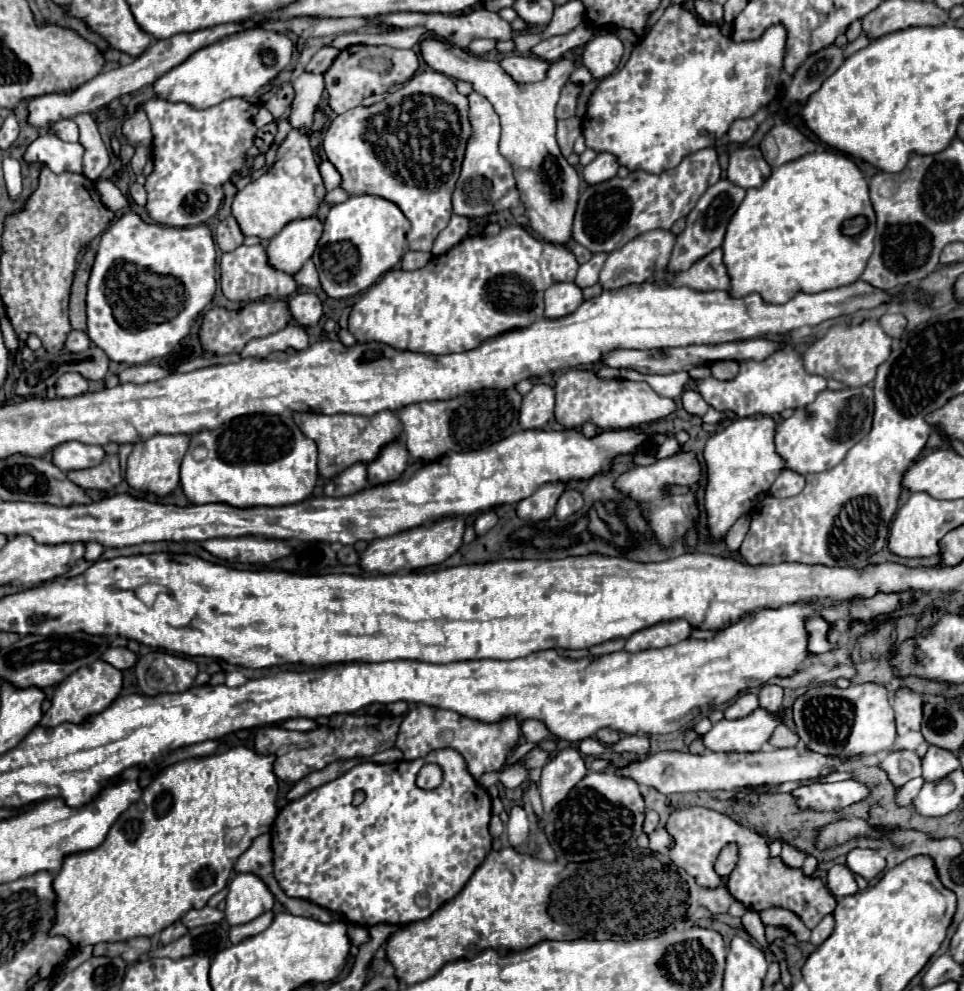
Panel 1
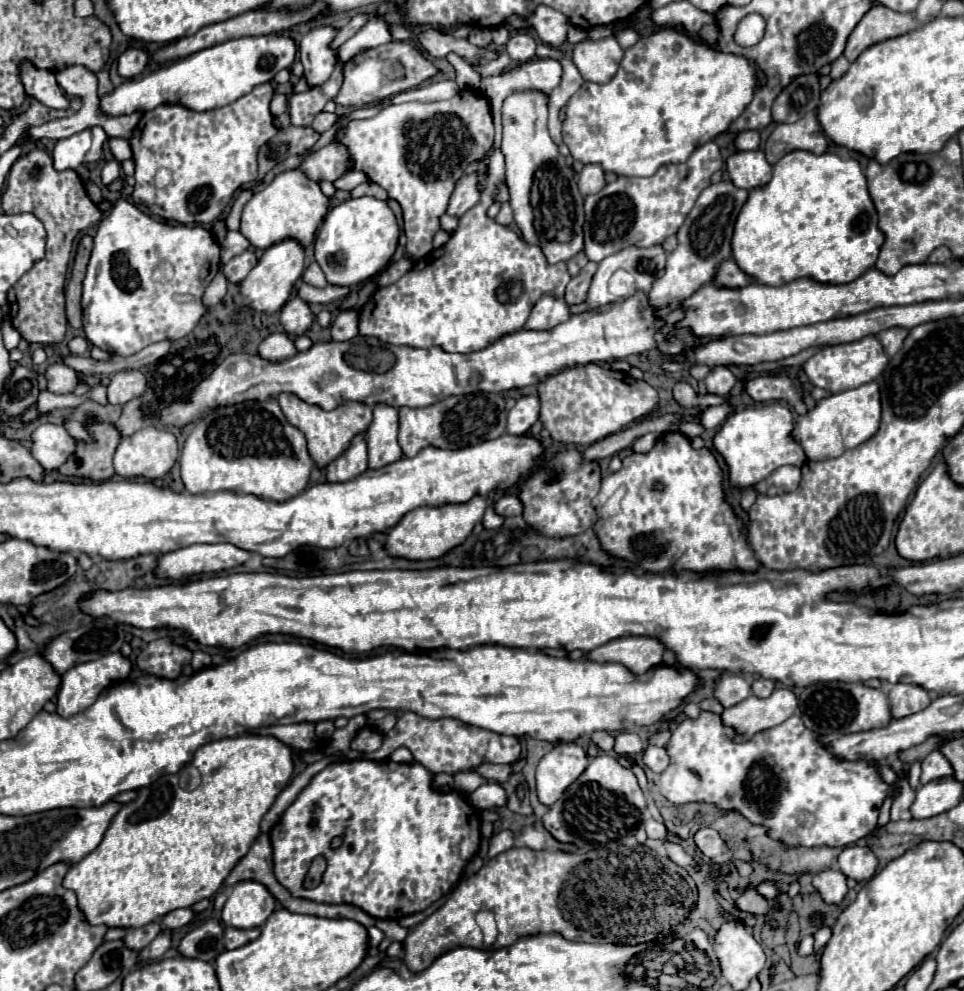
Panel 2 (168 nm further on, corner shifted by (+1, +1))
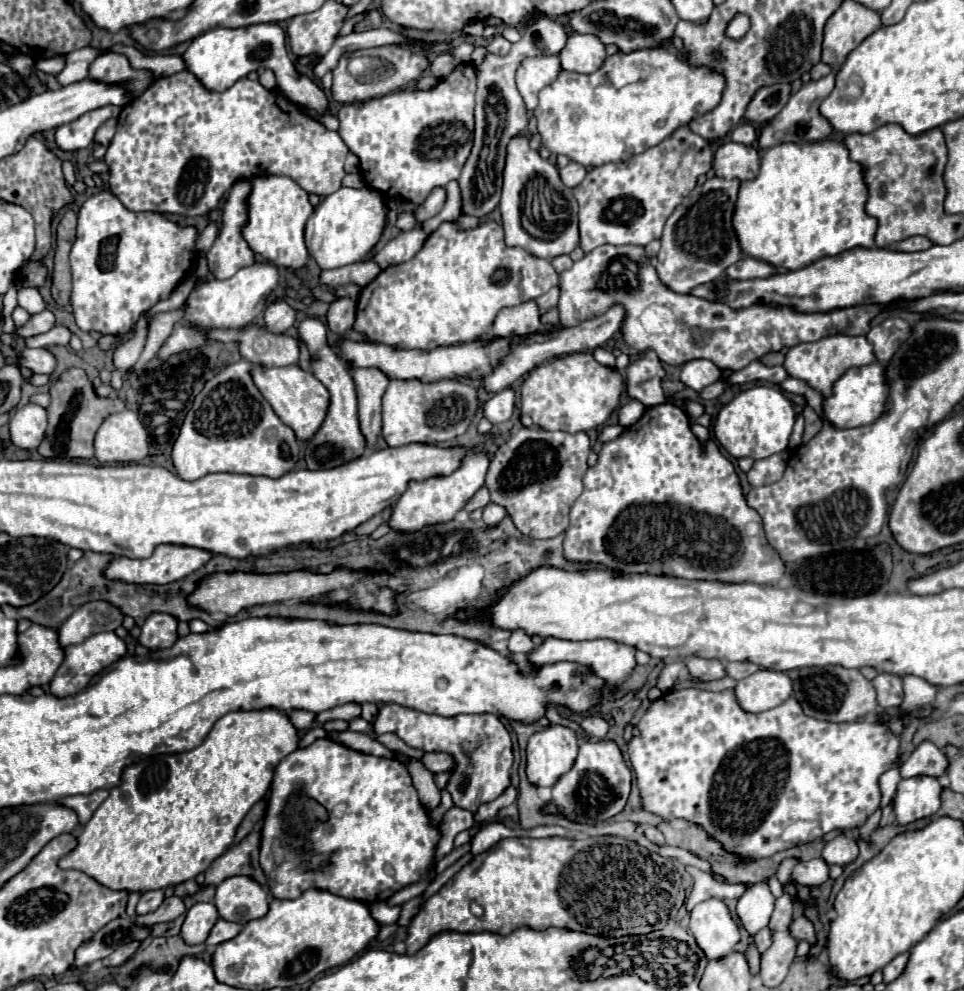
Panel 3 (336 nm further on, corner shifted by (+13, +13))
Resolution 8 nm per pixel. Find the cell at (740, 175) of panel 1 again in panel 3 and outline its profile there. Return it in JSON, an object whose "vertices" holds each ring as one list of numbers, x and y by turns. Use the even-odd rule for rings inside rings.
{"vertices":[[738,142,722,144,714,154,714,170,720,178,754,180,758,174,760,156,758,150]]}

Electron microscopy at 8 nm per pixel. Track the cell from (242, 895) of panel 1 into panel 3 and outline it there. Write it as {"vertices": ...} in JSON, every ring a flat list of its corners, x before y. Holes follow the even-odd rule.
{"vertices":[[232,876,216,886,214,906,220,918,246,924,268,912,268,890,250,876]]}

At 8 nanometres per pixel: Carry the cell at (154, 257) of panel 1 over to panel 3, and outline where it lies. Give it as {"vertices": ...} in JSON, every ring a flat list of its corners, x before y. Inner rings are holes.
{"vertices":[[95,174,93,180,96,186,100,188,98,194,90,196,82,208,78,210,78,234,76,234,76,242,72,246,72,252,70,252,70,266,72,266,72,312,74,312,74,318,76,318,76,324,80,330,84,332,100,332,100,334,128,334,136,322,140,320,140,316,144,312,148,312,154,304,158,304,160,300,166,300,172,296,172,292,176,290,176,286,194,272,196,268,196,260,198,260,198,252,196,252,196,240,198,240,198,232,194,226,180,226,168,218,164,218,162,214,158,212,132,212,128,208,124,208,124,204,108,190,102,188,102,180,99,175]]}

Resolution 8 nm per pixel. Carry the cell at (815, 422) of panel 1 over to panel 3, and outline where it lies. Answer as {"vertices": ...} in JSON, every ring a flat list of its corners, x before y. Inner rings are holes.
{"vertices":[[868,364,862,368,846,370,832,386,832,394,822,402,822,420,834,428,856,428,872,424,884,410,888,384,884,380,882,364]]}

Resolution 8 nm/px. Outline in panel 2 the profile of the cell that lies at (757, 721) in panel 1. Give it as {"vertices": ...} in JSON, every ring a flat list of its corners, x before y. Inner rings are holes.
{"vertices":[[776,688,768,698,748,696,736,706,724,710,722,720,738,732,738,740,748,740,752,734,778,726,798,710,798,698,788,688]]}

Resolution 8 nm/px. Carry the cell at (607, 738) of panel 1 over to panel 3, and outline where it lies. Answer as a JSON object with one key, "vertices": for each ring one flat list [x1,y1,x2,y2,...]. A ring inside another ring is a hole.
{"vertices":[[586,716,582,722,580,722,580,728,590,736,590,738,606,738,608,734,608,722,600,716]]}

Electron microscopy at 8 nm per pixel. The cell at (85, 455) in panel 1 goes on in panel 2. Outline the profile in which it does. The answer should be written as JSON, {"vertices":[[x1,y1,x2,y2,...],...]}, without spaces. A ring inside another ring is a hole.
{"vertices":[[40,424,32,432,32,456,46,470,58,470,74,454,74,438,58,424]]}

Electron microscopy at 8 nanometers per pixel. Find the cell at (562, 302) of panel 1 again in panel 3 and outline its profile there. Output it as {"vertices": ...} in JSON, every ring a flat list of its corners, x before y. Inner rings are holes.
{"vertices":[[534,300,522,302,512,308,502,308,494,320,496,336,520,336,540,330,540,312]]}

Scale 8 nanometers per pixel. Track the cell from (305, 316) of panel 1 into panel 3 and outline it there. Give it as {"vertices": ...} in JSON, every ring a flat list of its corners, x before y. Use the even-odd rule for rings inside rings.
{"vertices":[[284,300,272,302,264,312,264,328,274,334,286,332,288,328,294,326,294,322,296,322,296,310,290,308]]}

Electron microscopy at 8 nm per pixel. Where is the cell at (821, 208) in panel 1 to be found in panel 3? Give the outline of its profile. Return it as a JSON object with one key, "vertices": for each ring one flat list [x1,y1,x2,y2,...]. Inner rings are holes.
{"vertices":[[836,140,794,144,784,142,768,148,754,180,742,182,734,208,734,232,744,254,774,264,778,270,798,270,826,256,838,256,852,248,872,248,878,220,864,210,868,198,862,180,862,168,848,154,848,148]]}

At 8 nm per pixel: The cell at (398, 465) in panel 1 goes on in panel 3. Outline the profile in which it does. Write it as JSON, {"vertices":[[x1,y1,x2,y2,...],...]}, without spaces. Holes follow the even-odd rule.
{"vertices":[[378,368,352,370,358,392,358,418,366,438,366,448,376,448,382,432,382,396,388,388,388,376]]}

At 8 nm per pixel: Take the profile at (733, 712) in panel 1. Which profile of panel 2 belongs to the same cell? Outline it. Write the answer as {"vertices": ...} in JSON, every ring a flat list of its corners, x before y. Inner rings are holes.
{"vertices":[[720,672,716,686,714,686,714,696,722,702,724,708,730,708,750,696,750,682,746,682,738,674]]}

